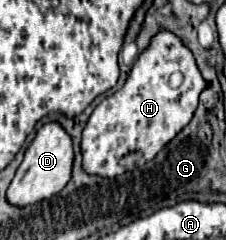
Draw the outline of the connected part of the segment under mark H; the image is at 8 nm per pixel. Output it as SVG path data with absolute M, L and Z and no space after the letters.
M159 30L139 54L123 88L101 100L89 116L81 138L85 172L113 178L153 160L189 124L205 86L191 50L173 32Z

